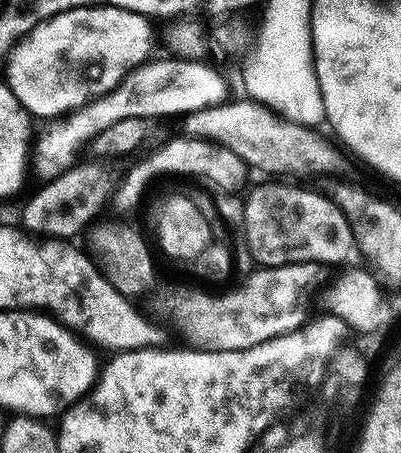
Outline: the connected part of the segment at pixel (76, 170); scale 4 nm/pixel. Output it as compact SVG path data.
M77 162L61 176L39 185L41 188L25 202L19 223L40 238L72 238L68 236L76 236L80 231L81 235L99 217L96 215L104 204L106 208L117 183L117 173L92 172L90 165Z

